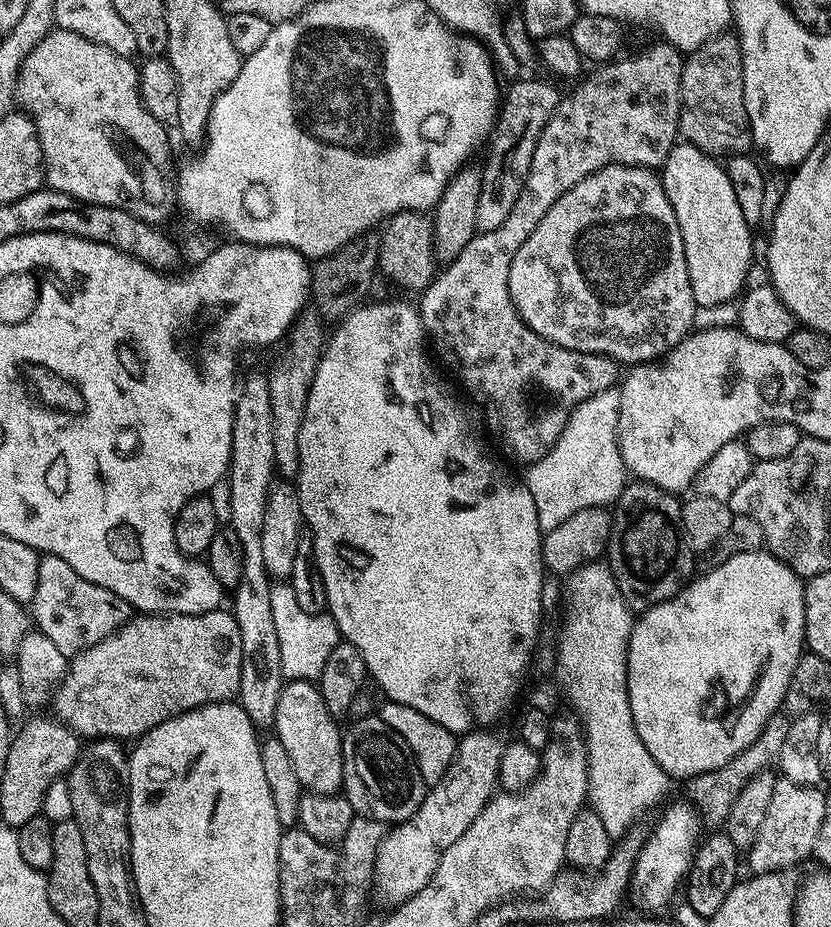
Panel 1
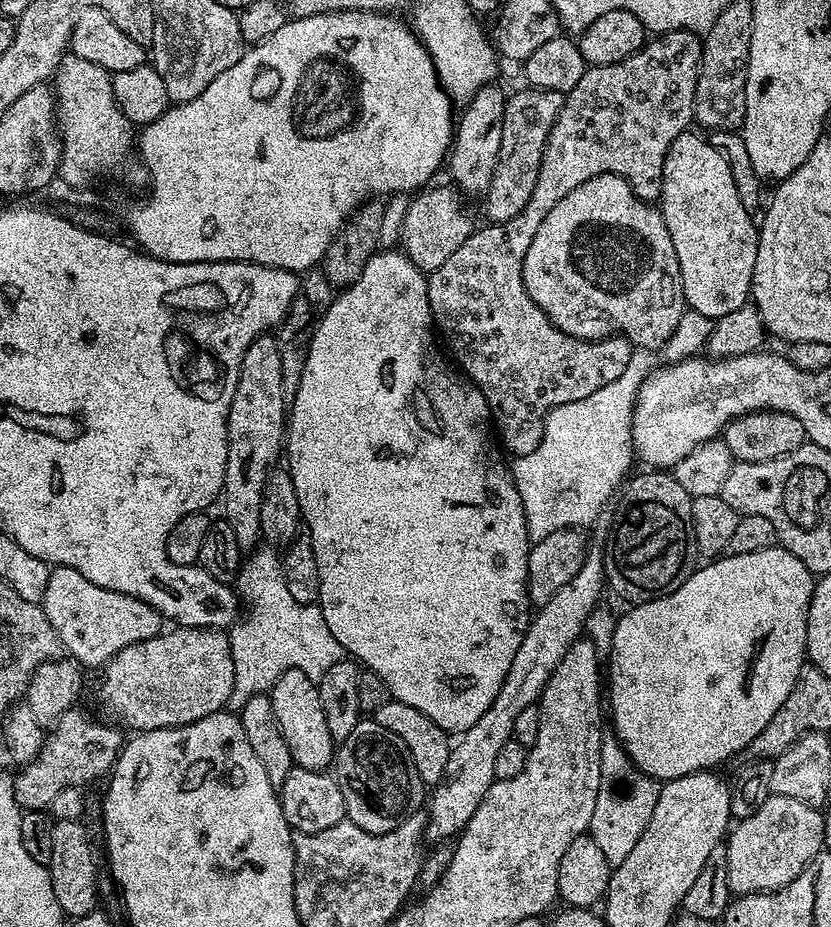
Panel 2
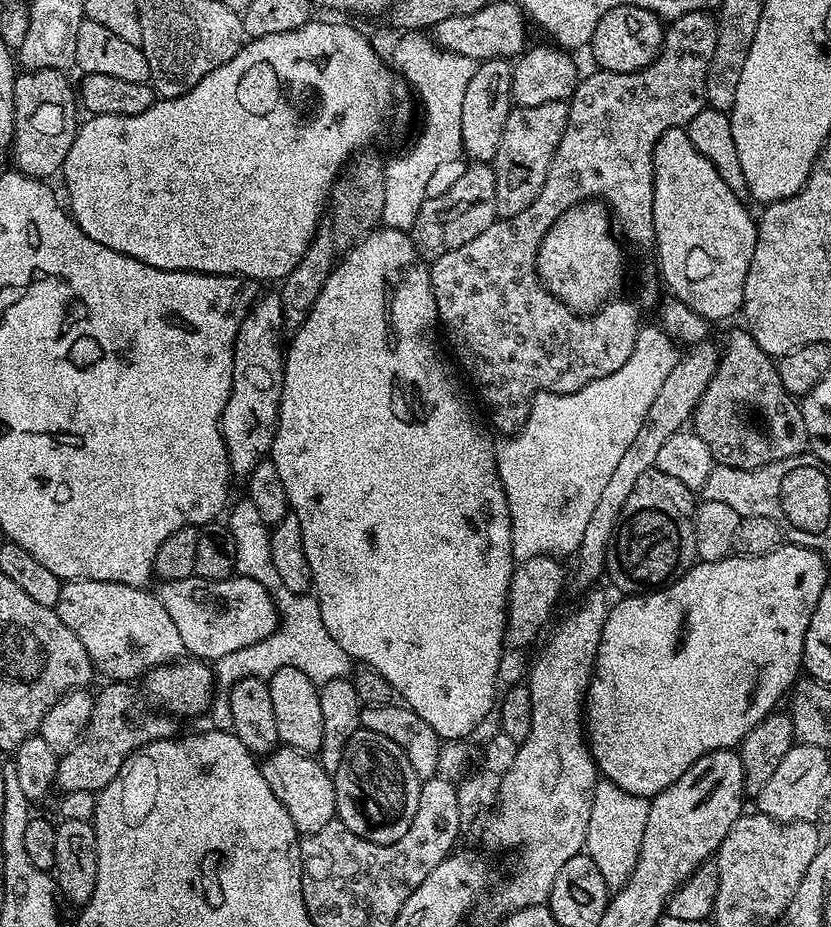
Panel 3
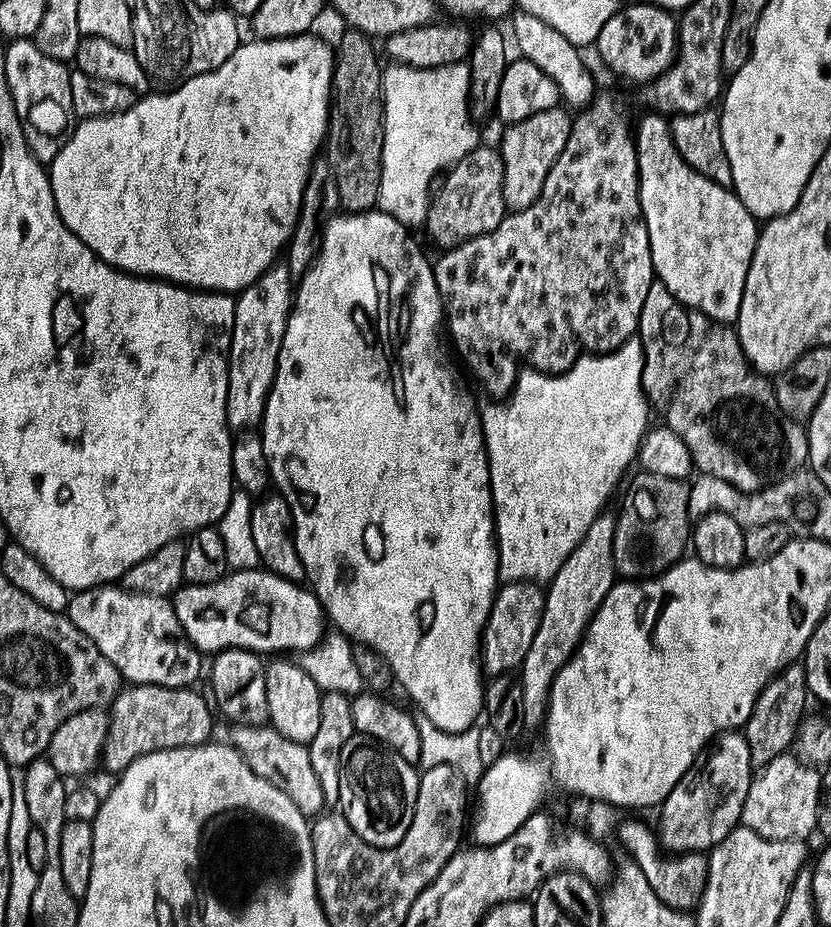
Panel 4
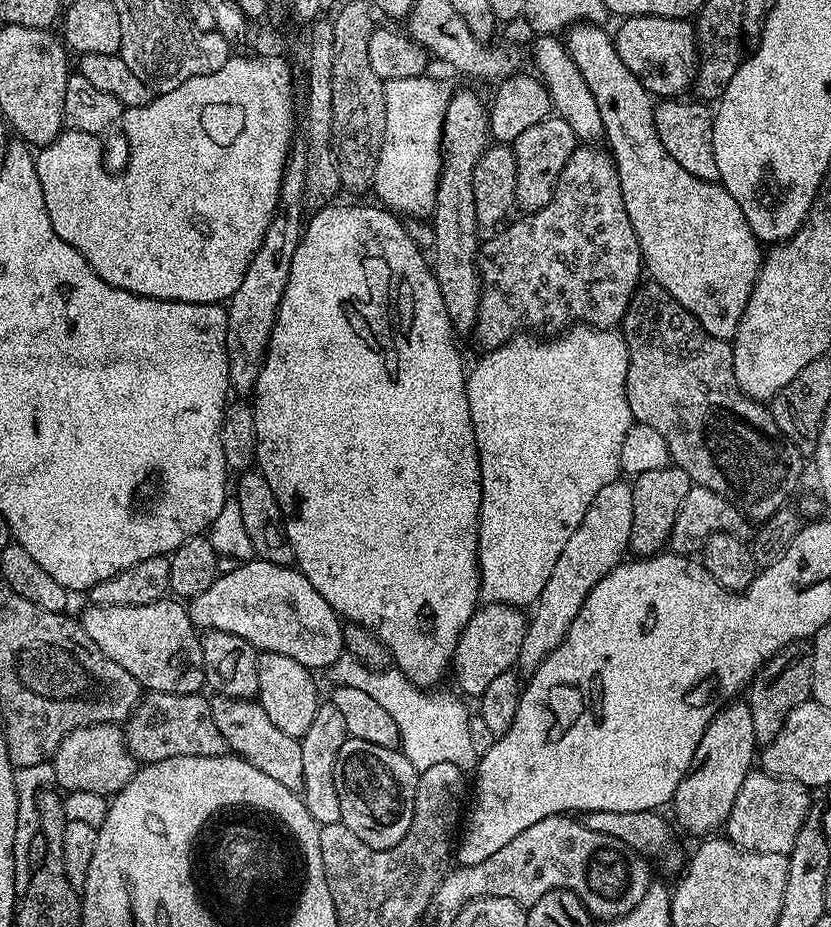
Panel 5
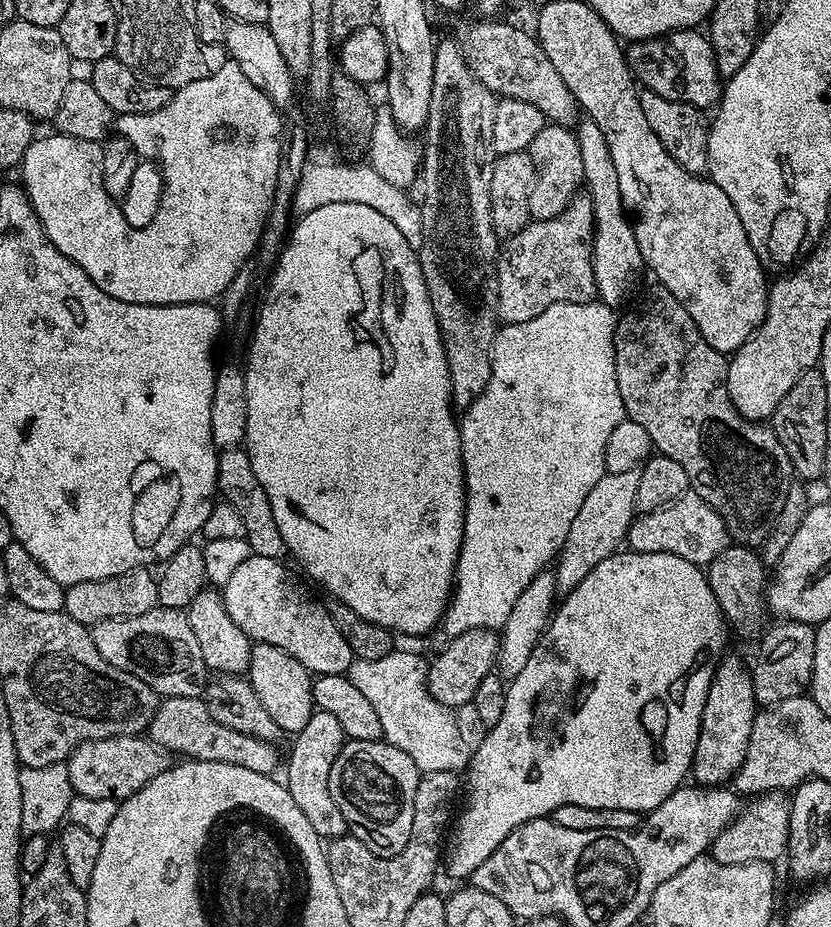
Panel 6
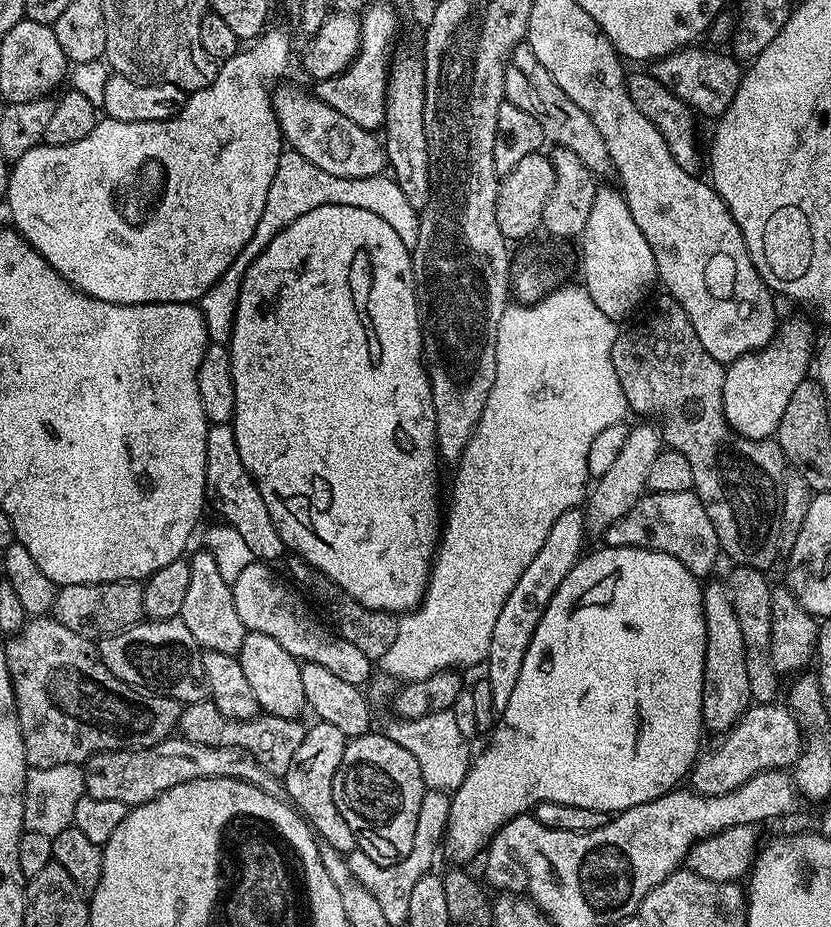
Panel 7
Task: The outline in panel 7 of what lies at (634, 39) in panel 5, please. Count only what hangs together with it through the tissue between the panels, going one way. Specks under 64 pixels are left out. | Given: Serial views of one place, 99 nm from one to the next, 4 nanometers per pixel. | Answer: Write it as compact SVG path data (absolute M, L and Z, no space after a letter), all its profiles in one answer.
M689 46L672 52L671 55L655 61L650 71L676 96L688 102L695 113L710 116L714 120L729 108L744 72L735 57L724 57L716 52L708 54L696 47L698 46Z

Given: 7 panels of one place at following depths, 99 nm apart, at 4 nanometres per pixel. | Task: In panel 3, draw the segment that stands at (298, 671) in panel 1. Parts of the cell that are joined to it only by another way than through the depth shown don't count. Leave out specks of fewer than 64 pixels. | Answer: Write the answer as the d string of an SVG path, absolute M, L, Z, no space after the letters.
M241 498L236 505L231 505L226 516L230 534L236 543L236 572L239 575L258 582L272 596L276 603L278 623L276 629L262 642L254 642L242 650L234 650L234 654L226 654L221 660L215 661L214 676L221 689L227 690L237 684L244 676L271 678L282 666L294 666L294 670L302 670L306 678L315 684L322 685L334 678L348 676L353 671L354 661L351 656L330 638L330 630L322 622L322 610L315 598L308 594L291 592L282 586L282 577L274 570L274 562L270 558L269 525L262 522L254 502Z

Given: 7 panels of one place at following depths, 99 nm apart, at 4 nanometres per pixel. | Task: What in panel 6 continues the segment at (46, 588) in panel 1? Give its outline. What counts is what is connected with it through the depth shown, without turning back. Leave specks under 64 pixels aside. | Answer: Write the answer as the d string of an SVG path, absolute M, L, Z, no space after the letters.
M151 608L146 614L138 614L134 618L110 618L91 625L92 641L98 646L98 654L110 662L110 666L118 666L126 674L134 674L134 678L142 678L146 686L155 690L157 697L165 696L199 696L203 697L204 687L210 679L210 669L202 662L202 646L198 646L198 638L194 638L194 630L190 630L187 611L178 608Z

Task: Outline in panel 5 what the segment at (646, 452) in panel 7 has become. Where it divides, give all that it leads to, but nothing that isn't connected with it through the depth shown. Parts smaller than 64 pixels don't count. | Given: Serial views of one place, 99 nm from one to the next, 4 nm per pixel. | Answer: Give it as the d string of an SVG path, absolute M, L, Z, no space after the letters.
M618 478L610 482L610 486L602 486L594 502L590 502L586 518L578 522L578 530L570 534L570 542L566 542L562 554L558 554L558 562L554 562L554 570L550 570L550 578L546 578L546 586L542 586L542 594L536 599L536 613L531 613L526 638L522 638L522 650L516 663L521 677L530 677L534 670L538 670L538 666L558 647L562 638L566 638L566 630L570 630L570 622L578 618L578 610L582 610L582 602L586 602L590 590L594 590L600 579L625 559L624 552L629 551L630 526L633 522L632 484L623 484L623 479Z

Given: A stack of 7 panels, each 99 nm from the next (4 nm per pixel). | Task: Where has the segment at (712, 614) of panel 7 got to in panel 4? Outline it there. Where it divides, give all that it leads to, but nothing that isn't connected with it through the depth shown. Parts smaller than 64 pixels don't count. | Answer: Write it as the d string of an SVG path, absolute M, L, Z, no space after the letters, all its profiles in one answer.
M733 730L722 732L707 748L701 752L699 758L692 763L690 770L682 774L678 786L670 790L670 794L665 798L664 803L659 805L660 828L658 824L658 840L664 844L669 853L679 854L682 852L702 852L707 853L730 830L734 830L740 824L742 806L746 802L746 793L750 790L750 782L754 775L754 765L750 758L750 746L746 746L746 738L743 731Z

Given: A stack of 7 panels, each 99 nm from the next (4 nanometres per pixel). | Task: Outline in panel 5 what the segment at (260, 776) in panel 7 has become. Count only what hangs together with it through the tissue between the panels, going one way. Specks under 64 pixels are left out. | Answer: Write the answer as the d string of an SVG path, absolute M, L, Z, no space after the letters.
M119 723L84 724L62 738L56 755L50 761L56 772L55 783L65 793L90 790L93 794L111 797L122 791L138 770L138 762L124 745L124 729Z

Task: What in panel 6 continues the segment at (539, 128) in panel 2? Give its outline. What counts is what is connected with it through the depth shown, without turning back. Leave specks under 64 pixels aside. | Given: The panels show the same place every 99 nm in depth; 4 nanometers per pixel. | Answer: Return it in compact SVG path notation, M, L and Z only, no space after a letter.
M545 123L534 142L530 142L528 156L534 162L536 181L530 190L529 217L532 220L554 218L566 210L566 206L581 191L585 183L582 155L579 149L578 138L572 128L564 128L561 124Z

